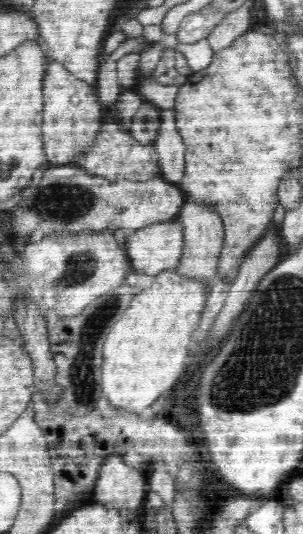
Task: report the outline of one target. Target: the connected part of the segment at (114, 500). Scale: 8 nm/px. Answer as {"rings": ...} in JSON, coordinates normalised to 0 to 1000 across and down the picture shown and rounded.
{"rings":[[[360,852],[327,878],[327,895],[300,931],[333,946],[383,944],[383,951],[479,938],[479,893],[449,876],[419,875],[399,852]]]}

